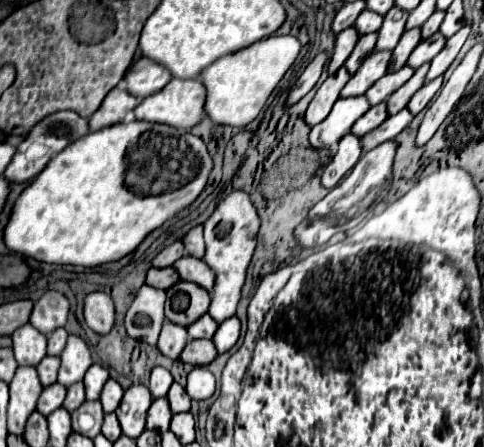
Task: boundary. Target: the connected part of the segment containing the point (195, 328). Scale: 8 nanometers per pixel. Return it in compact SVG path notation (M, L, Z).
M204 314L202 318L198 318L198 322L190 324L186 330L188 330L190 338L212 338L216 332L216 326L218 324L208 314Z

